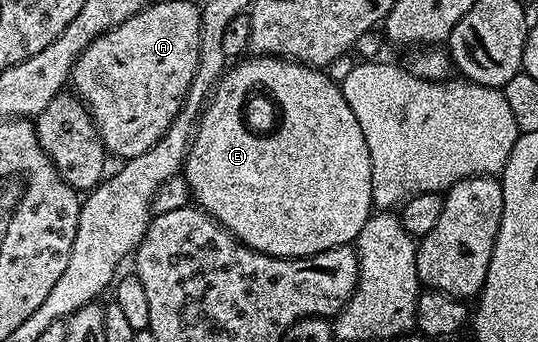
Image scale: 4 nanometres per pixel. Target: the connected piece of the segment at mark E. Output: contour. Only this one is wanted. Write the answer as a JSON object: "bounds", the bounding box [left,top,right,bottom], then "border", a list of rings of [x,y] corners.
{"bounds":[183,54,374,259],"border":[[[254,54],[234,63],[237,64],[234,67],[232,64],[213,88],[213,93],[209,96],[204,111],[201,112],[197,132],[185,158],[183,176],[189,184],[196,206],[225,226],[233,234],[236,242],[264,255],[274,255],[280,259],[302,259],[308,255],[323,253],[332,247],[352,244],[374,210],[371,185],[373,166],[367,153],[367,141],[363,141],[363,129],[359,129],[359,121],[355,121],[355,113],[351,113],[351,105],[347,105],[347,97],[343,97],[340,86],[333,83],[324,70],[311,67],[307,63],[298,63],[295,59]]]}

